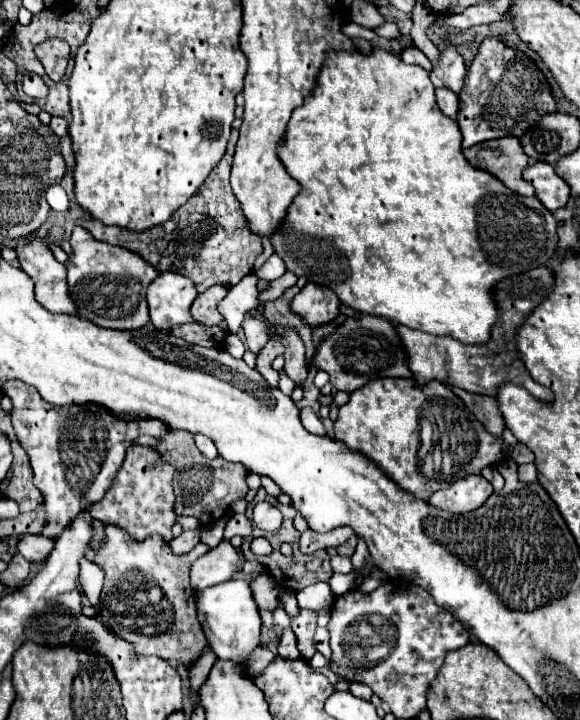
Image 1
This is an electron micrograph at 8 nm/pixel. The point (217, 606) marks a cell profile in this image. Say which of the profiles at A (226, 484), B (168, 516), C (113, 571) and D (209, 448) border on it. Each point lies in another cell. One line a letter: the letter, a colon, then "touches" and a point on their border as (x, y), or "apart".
A: apart
B: apart
C: touches (199, 623)
D: apart

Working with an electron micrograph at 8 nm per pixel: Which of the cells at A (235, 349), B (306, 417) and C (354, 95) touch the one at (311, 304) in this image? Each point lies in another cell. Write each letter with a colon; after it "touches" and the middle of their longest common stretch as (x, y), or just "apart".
A: apart
B: apart
C: touches (327, 288)

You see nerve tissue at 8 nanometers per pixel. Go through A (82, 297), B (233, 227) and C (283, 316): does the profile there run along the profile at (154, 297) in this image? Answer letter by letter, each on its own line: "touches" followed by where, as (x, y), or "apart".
A: touches (146, 300)
B: touches (183, 276)
C: apart

